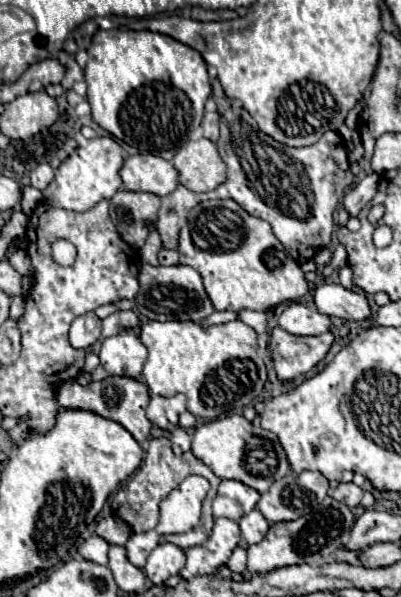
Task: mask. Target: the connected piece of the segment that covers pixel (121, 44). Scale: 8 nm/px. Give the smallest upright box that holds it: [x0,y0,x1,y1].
[85,30,211,154]

